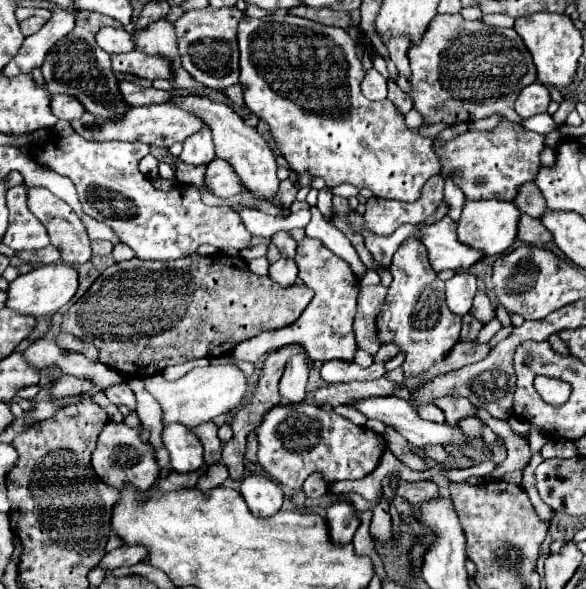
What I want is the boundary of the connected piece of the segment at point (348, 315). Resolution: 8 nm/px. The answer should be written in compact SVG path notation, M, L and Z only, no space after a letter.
M304 237L298 243L296 251L296 265L300 267L300 279L306 287L310 287L316 295L306 307L306 311L300 315L300 319L288 327L282 327L278 331L256 335L254 339L246 339L246 343L240 343L234 347L232 357L242 361L258 361L262 355L272 353L286 345L300 345L312 359L316 361L328 361L328 359L342 359L352 363L356 355L356 337L352 331L354 315L356 315L356 297L360 291L358 279L348 267L344 259L334 255L330 249L324 247L322 241Z

